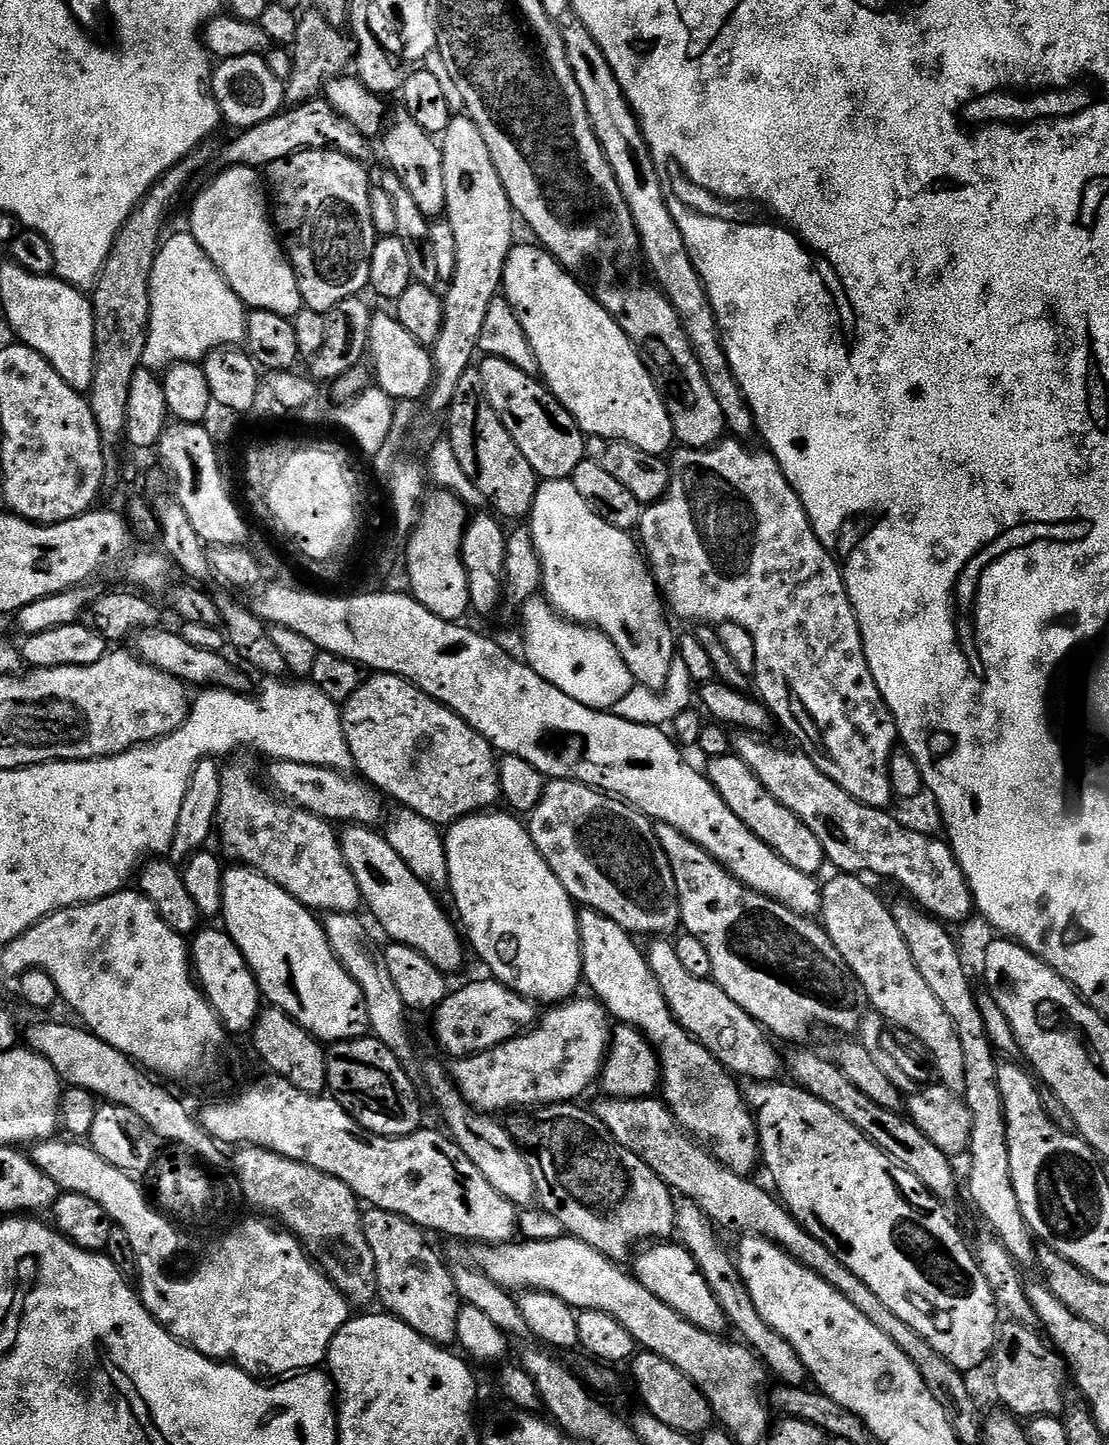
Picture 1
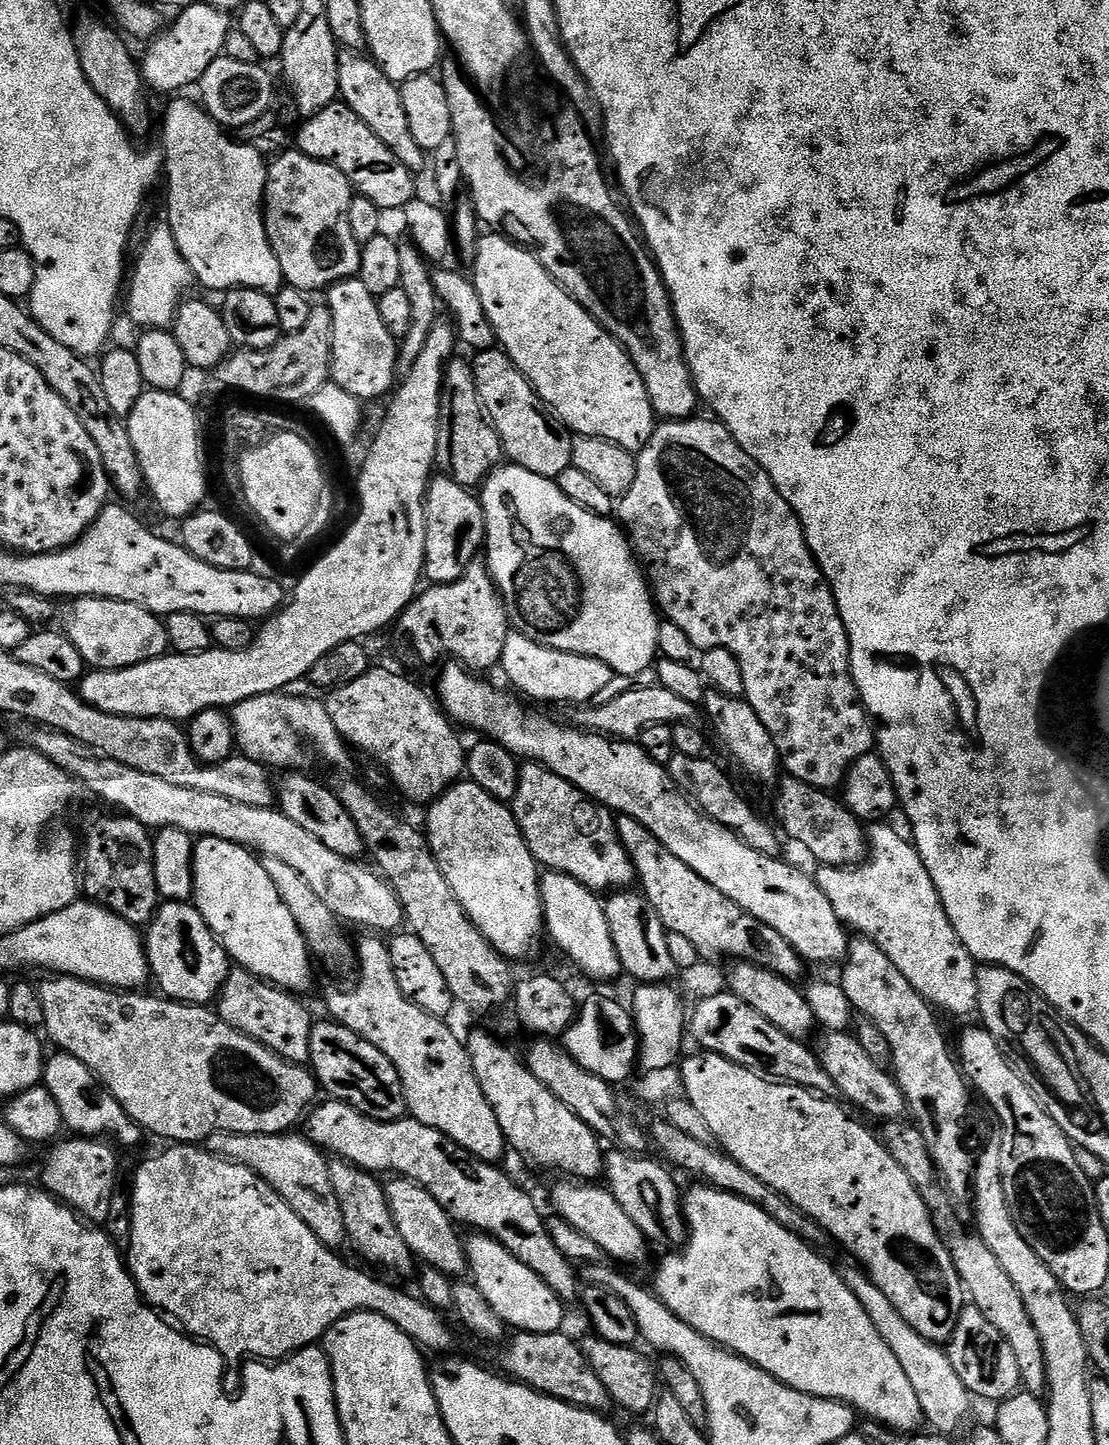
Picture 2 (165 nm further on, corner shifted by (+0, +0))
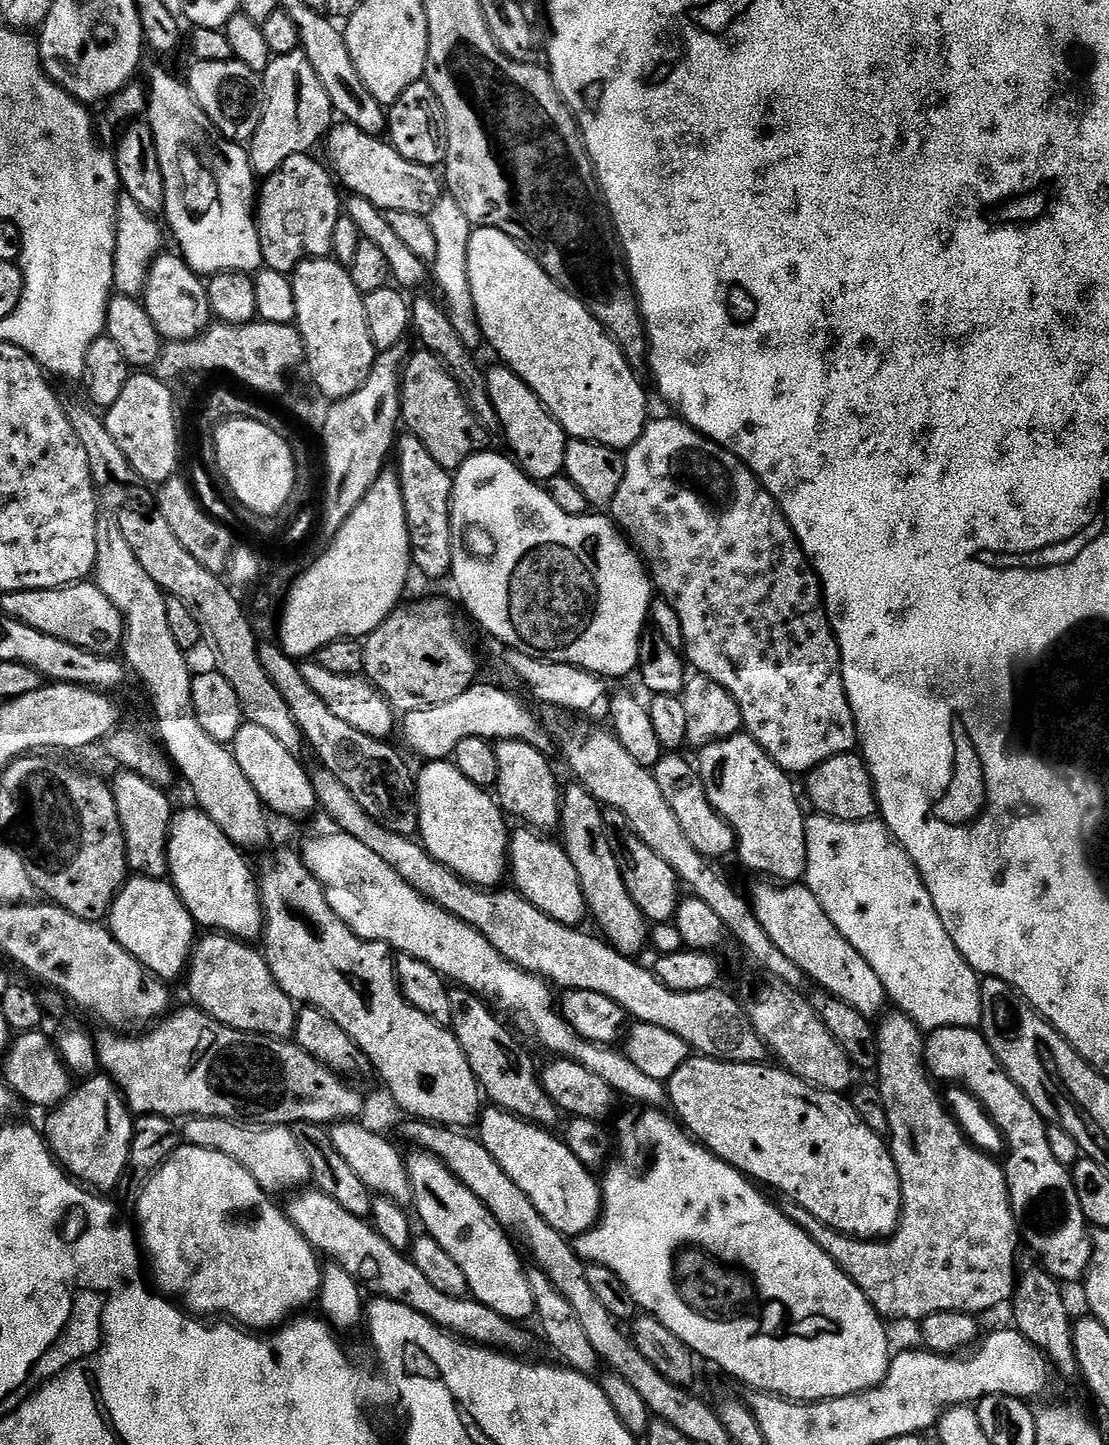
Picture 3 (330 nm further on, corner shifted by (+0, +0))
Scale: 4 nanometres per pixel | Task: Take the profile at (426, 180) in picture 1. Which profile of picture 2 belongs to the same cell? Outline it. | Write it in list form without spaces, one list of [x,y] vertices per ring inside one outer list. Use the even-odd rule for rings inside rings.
[[[344,50],[340,53],[338,62],[338,86],[340,87],[339,99],[348,105],[366,126],[414,174],[419,173],[419,168],[423,166],[426,153],[418,142],[414,142],[414,134],[410,134],[410,122],[406,119],[406,106],[402,106],[400,89],[397,81],[391,80],[376,61],[369,58],[360,50]]]

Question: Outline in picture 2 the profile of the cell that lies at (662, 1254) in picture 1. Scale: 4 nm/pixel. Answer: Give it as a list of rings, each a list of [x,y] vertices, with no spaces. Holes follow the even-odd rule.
[[[560,1182],[552,1192],[552,1204],[556,1207],[555,1215],[564,1220],[574,1230],[578,1230],[594,1246],[600,1248],[605,1257],[613,1256],[624,1264],[640,1264],[648,1256],[649,1241],[645,1240],[642,1230],[630,1222],[626,1210],[618,1206],[607,1187],[597,1186],[592,1182]]]

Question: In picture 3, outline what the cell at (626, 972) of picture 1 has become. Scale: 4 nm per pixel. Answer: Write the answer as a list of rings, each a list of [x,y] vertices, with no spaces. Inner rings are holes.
[[[523,830],[524,832],[516,832],[513,831],[510,836],[510,880],[512,876],[512,880],[514,883],[515,891],[521,892],[524,897],[528,899],[534,906],[538,906],[538,910],[542,910],[547,916],[550,918],[554,918],[558,922],[562,922],[563,924],[571,924],[573,926],[583,925],[583,920],[585,916],[586,920],[586,905],[584,903],[584,895],[582,894],[582,886],[580,885],[580,879],[578,878],[578,870],[574,870],[574,862],[570,862],[570,858],[564,852],[563,843],[557,842],[556,844],[549,838],[547,835],[541,834],[536,830]]]

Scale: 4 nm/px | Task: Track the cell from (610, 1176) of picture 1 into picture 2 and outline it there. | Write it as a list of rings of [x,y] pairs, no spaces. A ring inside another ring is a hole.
[[[472,1032],[466,1036],[468,1057],[472,1059],[474,1074],[486,1102],[502,1126],[502,1134],[507,1147],[512,1148],[528,1164],[536,1168],[545,1168],[548,1172],[561,1172],[561,1177],[576,1182],[596,1182],[601,1179],[606,1168],[606,1156],[600,1153],[601,1141],[595,1132],[582,1122],[534,1074],[530,1074],[523,1059],[515,1056],[504,1044],[499,1044],[488,1032]]]

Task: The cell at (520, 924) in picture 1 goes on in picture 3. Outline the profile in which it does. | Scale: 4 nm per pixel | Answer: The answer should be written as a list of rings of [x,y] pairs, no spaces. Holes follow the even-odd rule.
[[[428,762],[424,773],[416,776],[416,802],[420,806],[419,839],[424,849],[438,862],[454,870],[462,879],[478,888],[495,889],[510,868],[510,827],[499,803],[485,789],[474,786],[456,771],[452,762]]]

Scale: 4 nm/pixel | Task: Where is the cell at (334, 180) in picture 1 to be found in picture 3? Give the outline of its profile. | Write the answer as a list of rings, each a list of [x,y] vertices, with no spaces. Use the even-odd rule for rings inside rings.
[[[294,154],[286,158],[259,185],[258,227],[264,268],[291,274],[302,261],[319,260],[331,253],[334,226],[338,226],[342,214],[342,198],[336,194],[333,173],[314,157]]]

